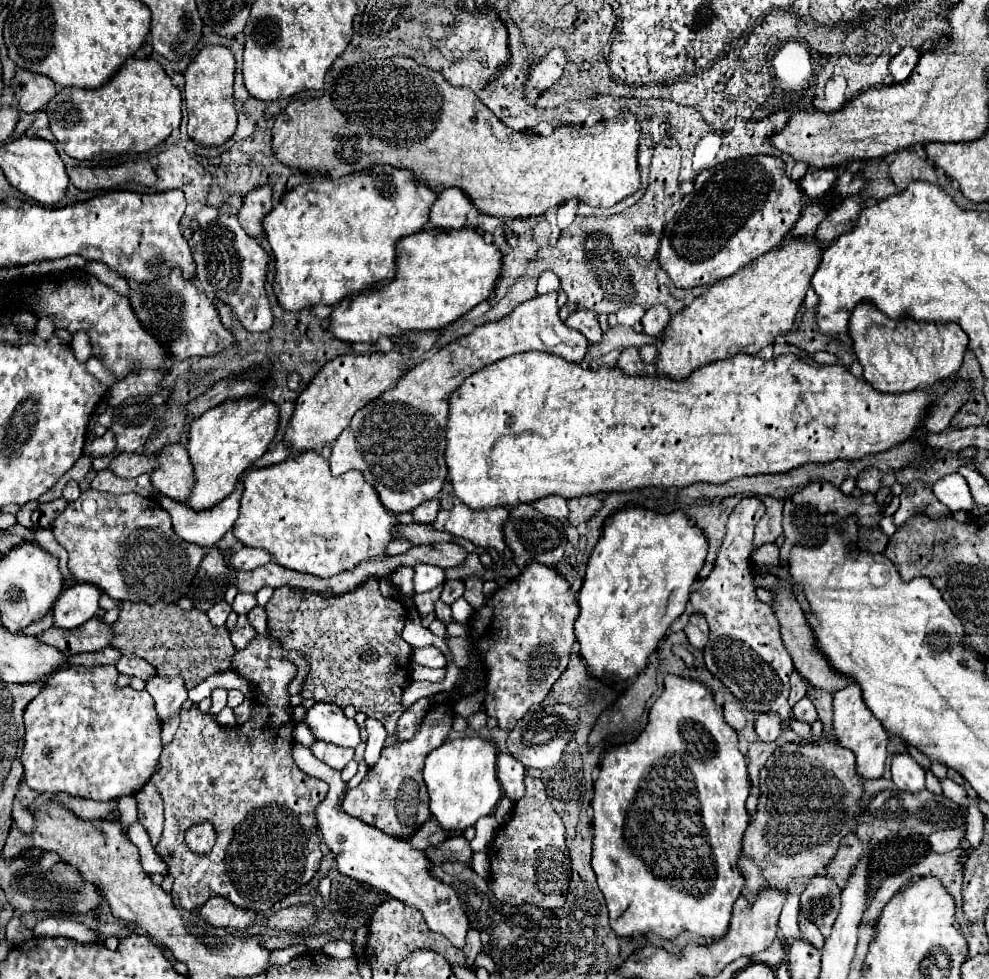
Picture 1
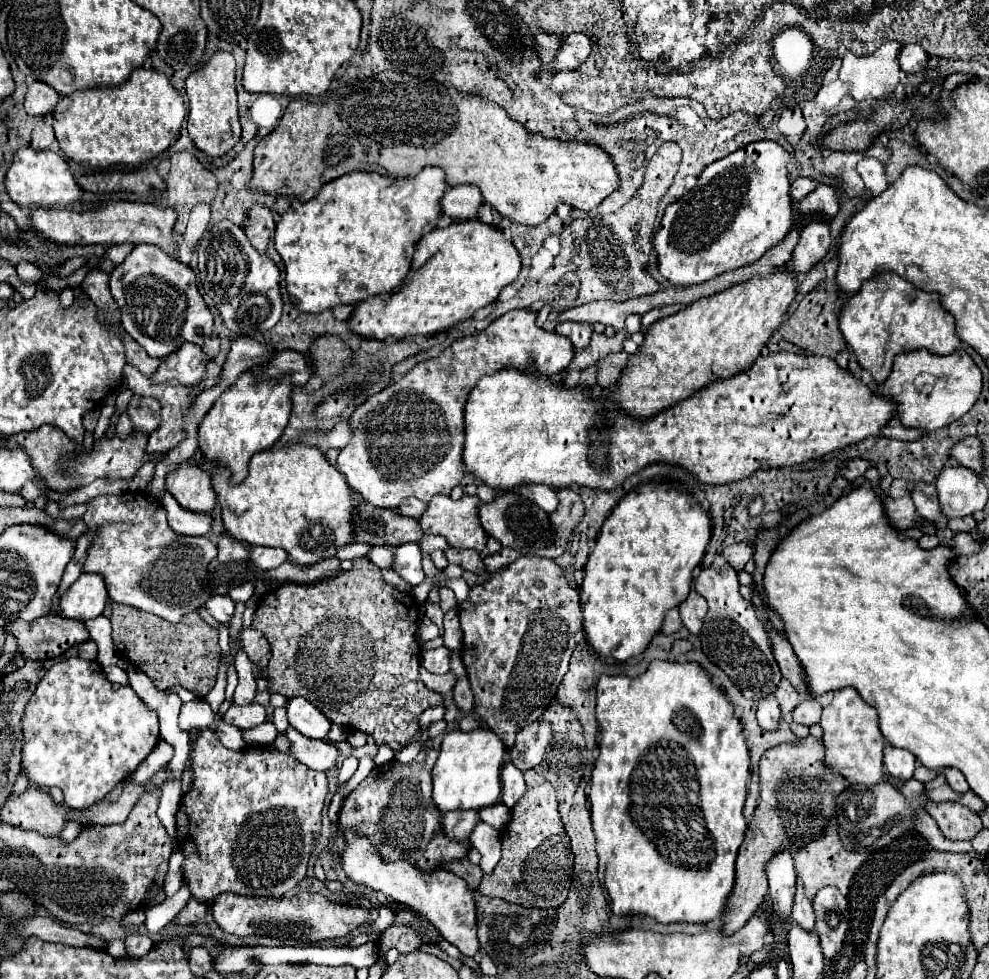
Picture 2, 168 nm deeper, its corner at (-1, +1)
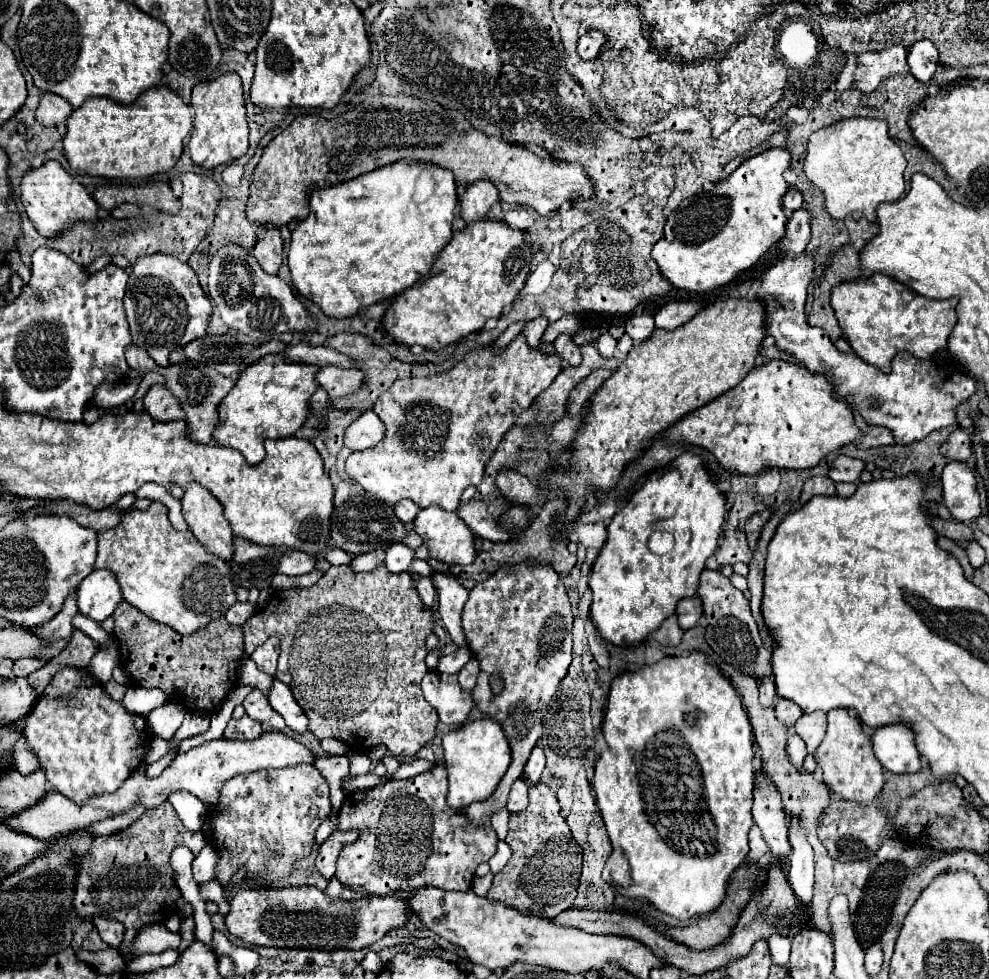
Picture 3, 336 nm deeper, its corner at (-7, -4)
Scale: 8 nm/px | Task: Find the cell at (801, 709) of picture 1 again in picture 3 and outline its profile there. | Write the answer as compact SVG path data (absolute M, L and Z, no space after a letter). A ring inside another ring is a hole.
M823 712L803 714L795 722L795 732L805 740L809 754L813 754L815 748L823 742L823 732L825 730L827 730L827 714L823 714Z

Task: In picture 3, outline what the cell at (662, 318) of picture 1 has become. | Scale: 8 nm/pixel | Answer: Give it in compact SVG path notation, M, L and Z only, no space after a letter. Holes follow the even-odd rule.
M667 302L655 312L655 326L665 330L675 330L697 314L693 302Z

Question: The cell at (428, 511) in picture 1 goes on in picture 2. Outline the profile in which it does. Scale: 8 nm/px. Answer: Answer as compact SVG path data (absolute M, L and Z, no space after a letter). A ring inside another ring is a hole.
M407 497L407 499L403 499L403 501L399 503L399 507L397 507L397 513L399 513L399 515L405 515L405 517L419 519L419 517L423 515L425 507L427 507L427 503L423 503L423 501L417 501L417 497Z

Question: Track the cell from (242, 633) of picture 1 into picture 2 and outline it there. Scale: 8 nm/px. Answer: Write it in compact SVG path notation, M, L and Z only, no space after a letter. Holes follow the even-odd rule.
M245 629L241 633L241 639L243 639L243 647L245 647L245 653L249 655L249 659L259 667L259 671L263 673L265 667L267 667L267 661L269 661L269 655L271 655L271 647L269 647L269 641L265 639L265 635L257 629Z

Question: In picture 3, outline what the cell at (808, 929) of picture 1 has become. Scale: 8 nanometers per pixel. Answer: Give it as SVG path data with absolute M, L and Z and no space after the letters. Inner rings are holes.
M797 818L791 820L789 842L793 846L791 864L789 864L789 884L799 900L809 906L813 896L813 848L807 844L801 828L797 826Z

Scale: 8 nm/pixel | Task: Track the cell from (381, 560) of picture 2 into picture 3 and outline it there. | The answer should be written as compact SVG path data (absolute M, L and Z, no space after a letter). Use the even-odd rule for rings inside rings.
M373 550L373 552L367 552L367 554L361 554L361 556L355 556L353 562L351 562L351 568L355 572L367 572L367 570L375 570L379 566L383 566L383 552L385 550Z

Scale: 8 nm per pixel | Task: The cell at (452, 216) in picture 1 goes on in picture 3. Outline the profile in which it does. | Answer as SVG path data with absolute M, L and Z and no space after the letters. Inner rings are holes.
M491 182L471 184L459 200L459 216L469 224L485 218L487 210L499 200L497 188Z

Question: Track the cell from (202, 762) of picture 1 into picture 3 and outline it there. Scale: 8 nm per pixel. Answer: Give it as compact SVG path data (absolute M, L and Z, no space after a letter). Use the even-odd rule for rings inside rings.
M297 764L279 770L257 770L251 774L237 774L235 778L225 780L223 788L219 790L219 802L211 806L207 814L207 822L211 828L207 840L219 856L215 866L215 880L225 888L241 868L245 870L243 880L251 880L261 886L269 886L273 880L283 880L291 876L297 862L311 854L311 848L315 844L315 830L329 814L329 784L321 776L321 772L309 764Z

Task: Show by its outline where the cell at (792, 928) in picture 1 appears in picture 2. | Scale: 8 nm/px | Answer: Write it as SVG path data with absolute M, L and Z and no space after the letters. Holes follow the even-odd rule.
M779 851L775 853L767 867L765 867L767 879L769 879L769 893L773 897L773 909L779 917L789 919L791 917L791 907L793 907L793 897L795 897L795 867L789 851Z

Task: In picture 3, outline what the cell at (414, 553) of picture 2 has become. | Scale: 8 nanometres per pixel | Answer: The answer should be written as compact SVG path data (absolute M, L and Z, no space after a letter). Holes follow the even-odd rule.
M391 544L387 548L385 566L389 572L407 572L413 560L415 560L415 550L411 550L405 544Z

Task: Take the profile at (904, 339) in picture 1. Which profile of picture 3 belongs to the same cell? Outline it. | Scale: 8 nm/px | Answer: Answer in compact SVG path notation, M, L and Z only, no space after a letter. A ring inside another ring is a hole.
M879 272L869 280L859 278L831 292L831 306L853 352L885 374L891 372L891 360L897 352L907 350L917 356L935 356L945 350L947 338L957 324L953 300L931 300L913 294L913 300L905 302L903 292L907 294L907 288L899 288L897 280Z

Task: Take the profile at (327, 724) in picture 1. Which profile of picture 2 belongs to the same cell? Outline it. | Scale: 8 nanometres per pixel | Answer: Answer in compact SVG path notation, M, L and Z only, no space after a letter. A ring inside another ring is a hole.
M291 697L285 709L289 725L293 729L307 735L309 739L327 739L327 733L331 729L329 719L325 719L325 715L321 715L321 711L313 707L313 703L303 697Z

